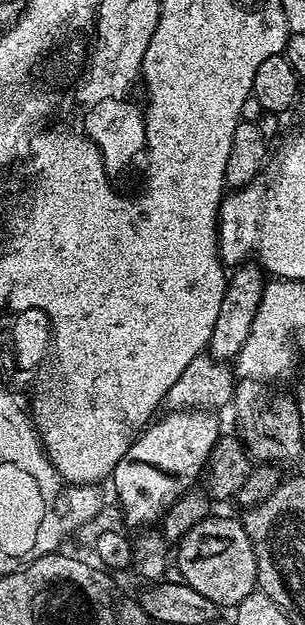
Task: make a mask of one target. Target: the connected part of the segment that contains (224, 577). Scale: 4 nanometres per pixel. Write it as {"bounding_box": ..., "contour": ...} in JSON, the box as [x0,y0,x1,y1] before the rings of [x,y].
{"bounding_box":[174,515,258,607],"contour":[[[210,515],[205,521],[190,527],[190,531],[186,531],[184,538],[175,546],[174,565],[181,569],[185,583],[194,587],[194,591],[206,595],[206,599],[210,599],[217,607],[224,607],[224,605],[238,607],[242,603],[242,599],[257,592],[258,563],[254,559],[254,547],[250,543],[250,535],[246,535],[243,520],[236,518],[235,521],[232,517],[216,516]]]}

